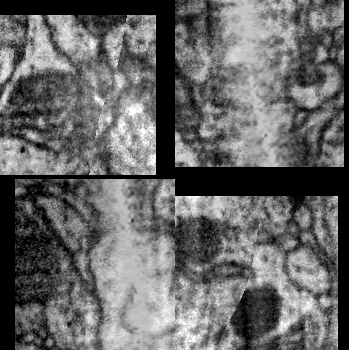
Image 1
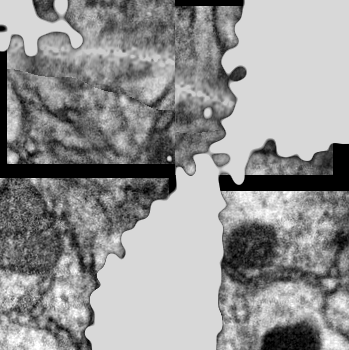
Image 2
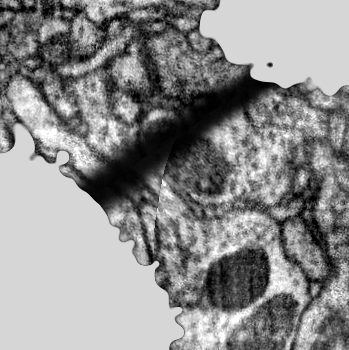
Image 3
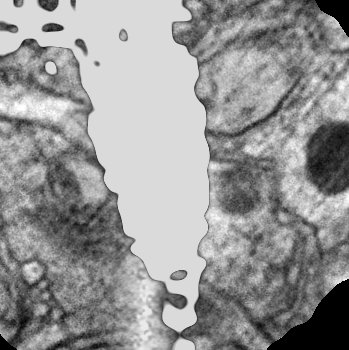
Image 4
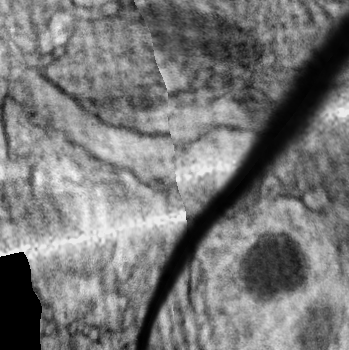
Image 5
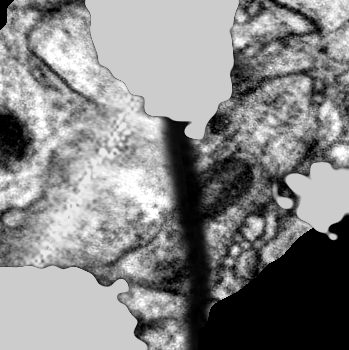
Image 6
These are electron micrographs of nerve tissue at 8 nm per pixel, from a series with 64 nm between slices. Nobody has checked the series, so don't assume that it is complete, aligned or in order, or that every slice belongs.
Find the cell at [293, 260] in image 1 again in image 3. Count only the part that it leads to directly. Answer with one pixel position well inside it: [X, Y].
[299, 245]

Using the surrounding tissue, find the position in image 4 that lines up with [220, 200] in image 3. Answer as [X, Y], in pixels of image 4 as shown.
[261, 189]

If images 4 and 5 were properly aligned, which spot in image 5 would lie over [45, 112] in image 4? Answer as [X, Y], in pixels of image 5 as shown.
[85, 125]

